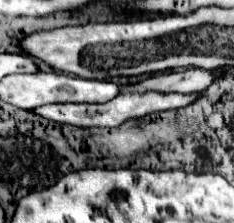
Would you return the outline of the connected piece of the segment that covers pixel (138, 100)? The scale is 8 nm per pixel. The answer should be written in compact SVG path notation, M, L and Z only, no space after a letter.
M122 90L114 100L104 102L104 104L50 104L50 106L42 106L36 108L34 112L58 122L58 124L72 124L72 126L82 126L82 128L92 128L92 126L100 126L100 128L114 128L120 126L126 120L134 120L134 118L144 118L146 114L152 112L160 112L160 110L174 110L174 108L184 108L194 104L200 98L200 92L192 92L192 94L180 94L180 92L156 92L156 90L148 90L148 92L128 92Z

